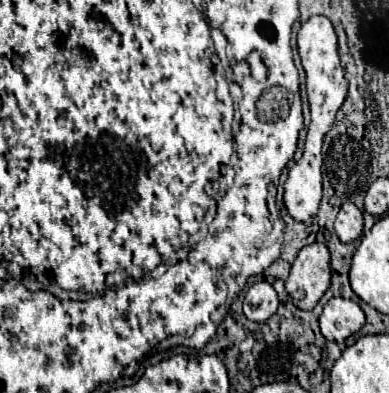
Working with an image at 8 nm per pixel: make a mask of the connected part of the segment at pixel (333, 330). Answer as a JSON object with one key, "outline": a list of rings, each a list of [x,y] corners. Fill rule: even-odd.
{"outline":[[[332,298],[320,316],[320,330],[326,336],[326,340],[344,342],[352,334],[356,334],[366,324],[366,316],[362,308],[344,298]]]}

